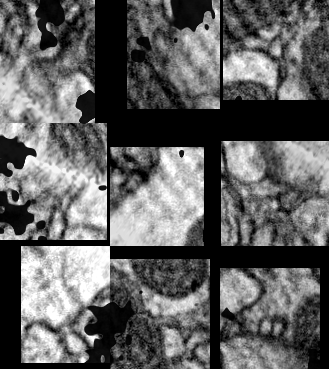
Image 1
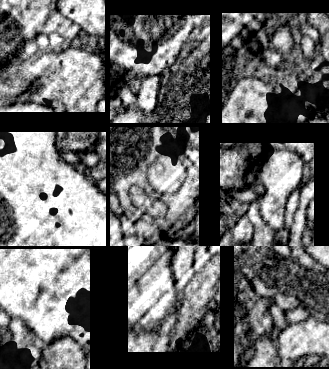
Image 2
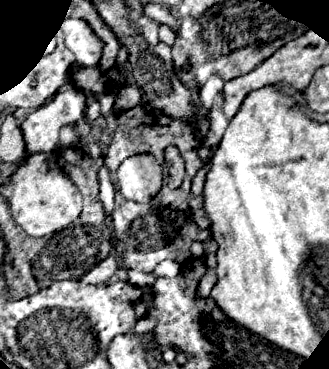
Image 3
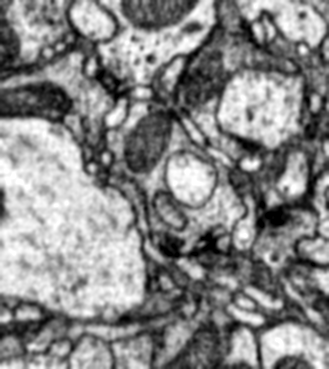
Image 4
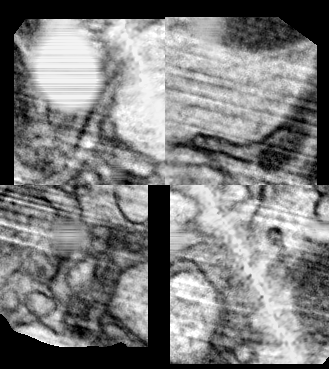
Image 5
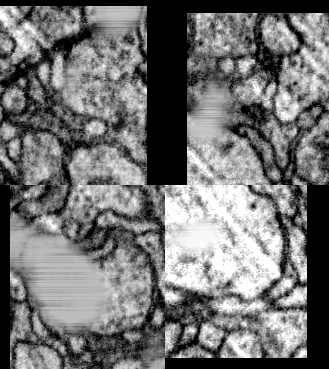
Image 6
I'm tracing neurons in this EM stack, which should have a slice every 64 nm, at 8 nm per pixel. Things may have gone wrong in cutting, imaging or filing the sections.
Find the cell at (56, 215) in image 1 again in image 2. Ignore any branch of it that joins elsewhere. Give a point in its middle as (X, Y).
(133, 245)

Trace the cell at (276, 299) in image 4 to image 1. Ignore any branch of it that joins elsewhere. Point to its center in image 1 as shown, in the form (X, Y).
(268, 33)

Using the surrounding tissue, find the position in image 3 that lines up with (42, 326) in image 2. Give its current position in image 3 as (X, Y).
(328, 132)

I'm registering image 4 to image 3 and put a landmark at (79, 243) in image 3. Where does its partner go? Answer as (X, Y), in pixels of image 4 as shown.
(200, 87)

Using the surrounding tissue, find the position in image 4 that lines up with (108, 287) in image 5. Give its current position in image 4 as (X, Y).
(284, 154)

